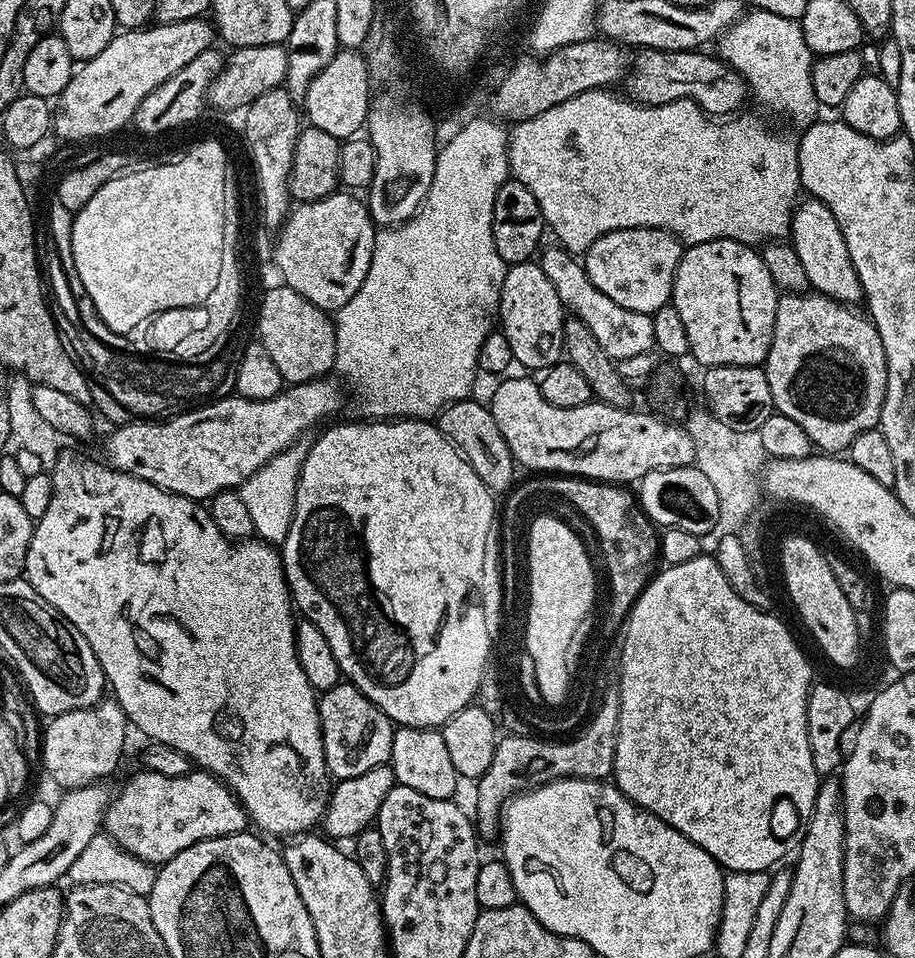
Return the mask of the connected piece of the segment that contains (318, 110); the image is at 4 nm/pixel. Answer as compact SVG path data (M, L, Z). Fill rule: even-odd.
M340 50L310 82L302 101L302 112L311 127L326 130L326 134L343 142L353 139L359 133L356 131L367 125L370 115L368 104L367 64L363 55L356 50Z

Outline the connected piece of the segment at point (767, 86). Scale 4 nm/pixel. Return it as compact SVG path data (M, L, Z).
M759 10L745 11L720 37L718 47L720 59L739 72L748 84L753 101L765 104L772 112L785 112L799 126L807 126L817 119L812 81L814 53L806 46L798 20Z

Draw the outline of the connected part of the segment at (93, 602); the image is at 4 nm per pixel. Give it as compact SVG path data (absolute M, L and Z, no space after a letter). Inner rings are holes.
M76 452L62 453L57 458L56 465L53 468L51 465L50 475L50 506L46 506L46 514L35 521L32 529L30 546L26 550L24 576L28 584L34 586L34 590L42 594L42 598L46 598L50 606L54 606L54 610L63 614L64 619L75 626L78 634L86 638L86 642L90 642L90 650L94 650L102 666L111 695L128 717L129 725L148 736L144 738L149 741L182 750L182 754L186 754L186 758L197 769L217 776L240 800L240 805L248 813L249 821L253 825L257 824L261 833L273 832L276 836L284 836L283 838L311 833L315 829L312 827L325 819L334 784L328 775L326 754L322 750L318 693L310 686L310 678L306 678L302 662L298 662L298 616L292 603L292 591L288 589L281 553L259 538L229 540L226 534L222 534L222 530L218 530L218 526L214 526L214 518L201 501L167 492L142 478L120 472L107 463L87 460Z

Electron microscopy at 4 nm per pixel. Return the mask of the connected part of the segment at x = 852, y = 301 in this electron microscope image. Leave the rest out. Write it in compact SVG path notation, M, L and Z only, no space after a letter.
M804 198L797 203L796 211L792 213L790 243L802 262L813 293L829 296L831 300L849 306L859 305L864 300L864 287L858 278L858 270L854 270L854 262L850 262L846 238L842 238L842 230L834 214L830 214L823 202Z

